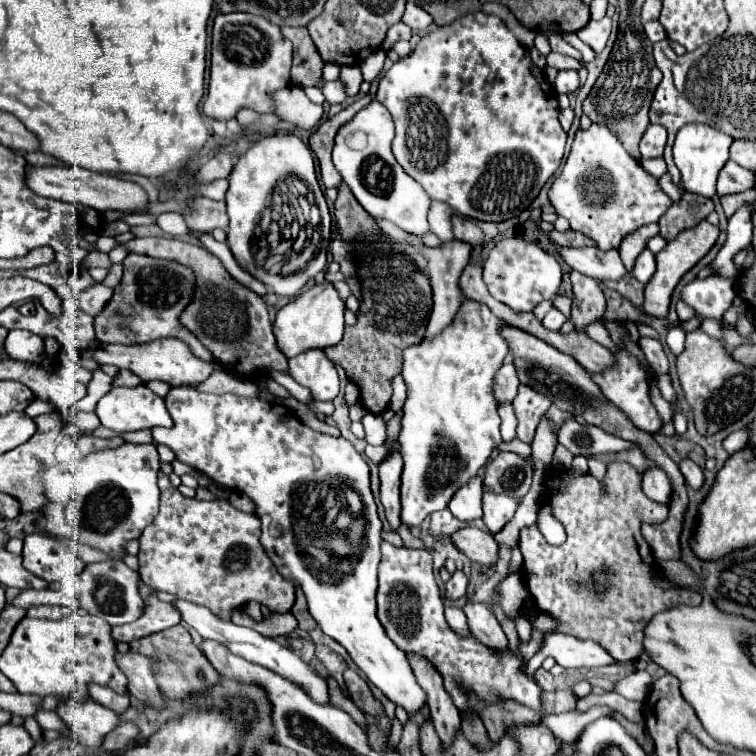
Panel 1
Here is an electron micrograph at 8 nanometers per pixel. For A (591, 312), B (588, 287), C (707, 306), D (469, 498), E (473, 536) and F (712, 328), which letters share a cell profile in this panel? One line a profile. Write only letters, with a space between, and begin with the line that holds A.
A B
C
D
E
F

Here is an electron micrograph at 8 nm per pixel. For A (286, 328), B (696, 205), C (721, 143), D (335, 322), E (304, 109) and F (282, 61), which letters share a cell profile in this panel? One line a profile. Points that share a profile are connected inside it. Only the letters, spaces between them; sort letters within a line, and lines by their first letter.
A D
B
C
E
F

